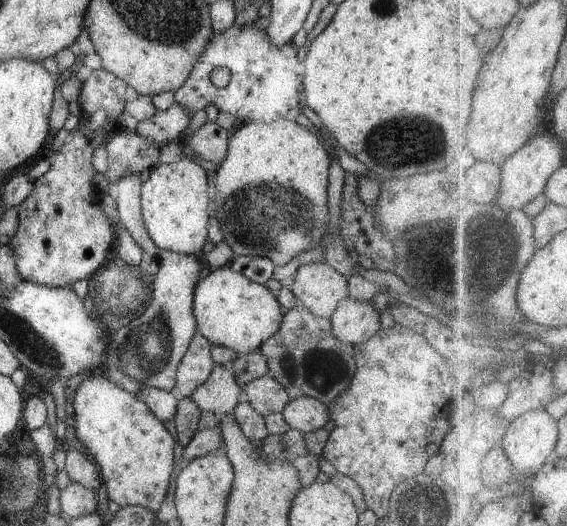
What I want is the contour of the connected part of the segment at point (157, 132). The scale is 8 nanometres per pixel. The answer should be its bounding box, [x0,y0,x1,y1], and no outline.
[135,103,191,146]

